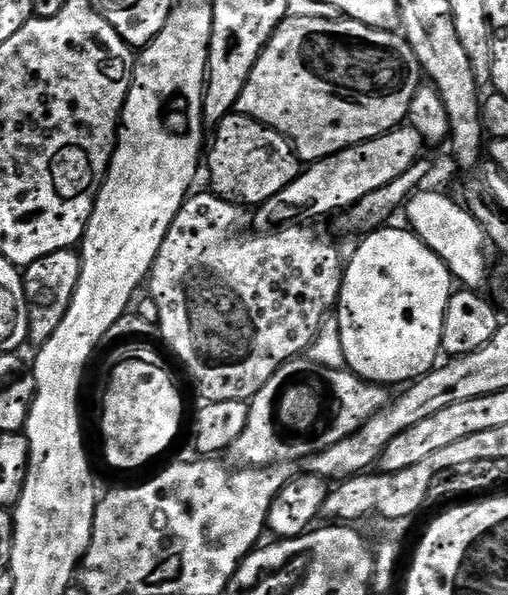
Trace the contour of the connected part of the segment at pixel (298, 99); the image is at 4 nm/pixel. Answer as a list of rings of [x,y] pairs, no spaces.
[[[288,16],[272,32],[260,52],[248,76],[248,84],[244,84],[244,92],[240,92],[236,110],[283,134],[299,159],[309,164],[403,125],[423,76],[422,67],[401,33],[377,30],[345,16]]]

